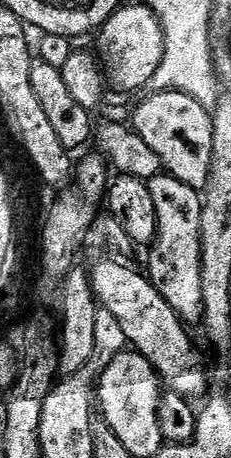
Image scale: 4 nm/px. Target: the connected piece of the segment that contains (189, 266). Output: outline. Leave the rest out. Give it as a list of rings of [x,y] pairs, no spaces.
[[[159,174],[149,180],[152,190],[152,202],[156,206],[156,234],[153,244],[149,245],[150,257],[146,260],[145,271],[156,290],[163,296],[168,306],[175,311],[179,319],[187,325],[196,325],[203,319],[204,295],[201,289],[201,232],[200,218],[203,197],[199,189],[192,186],[184,186],[180,178],[169,174]]]

